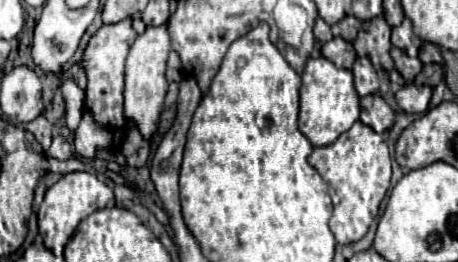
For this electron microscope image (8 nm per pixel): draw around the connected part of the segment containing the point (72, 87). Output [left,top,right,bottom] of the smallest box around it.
[61,79,85,131]

